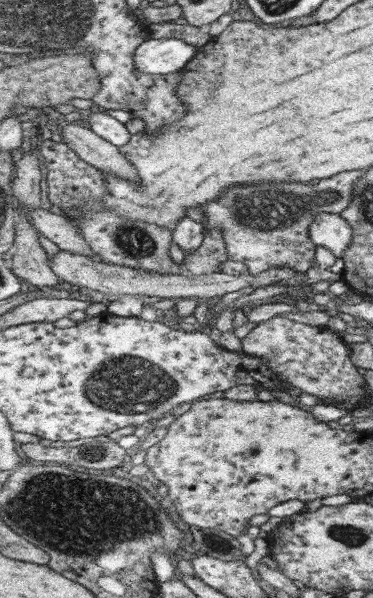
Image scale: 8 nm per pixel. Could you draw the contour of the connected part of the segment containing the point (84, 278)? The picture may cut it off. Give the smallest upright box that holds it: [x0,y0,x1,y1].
[51,250,296,300]

